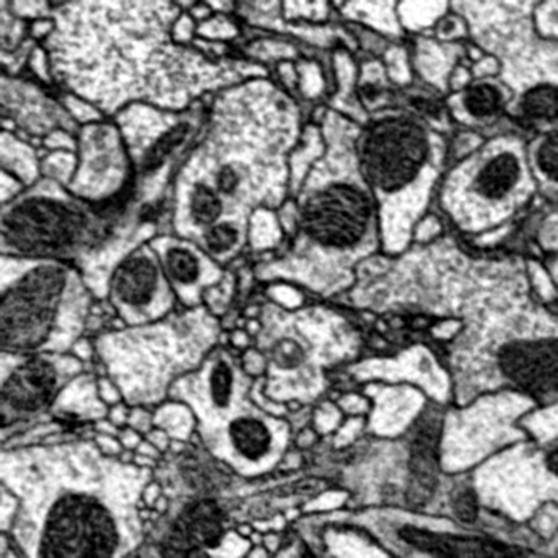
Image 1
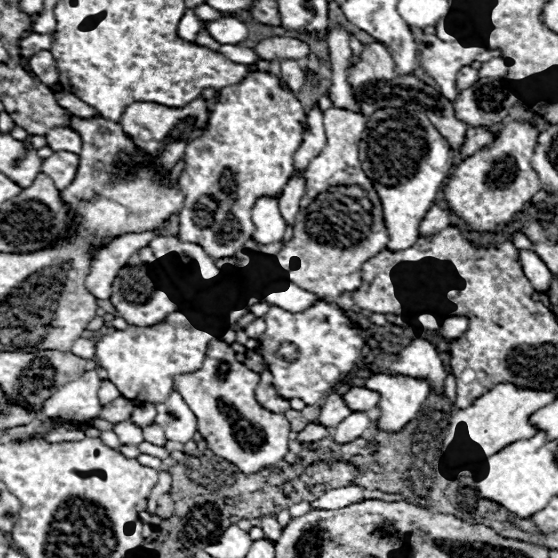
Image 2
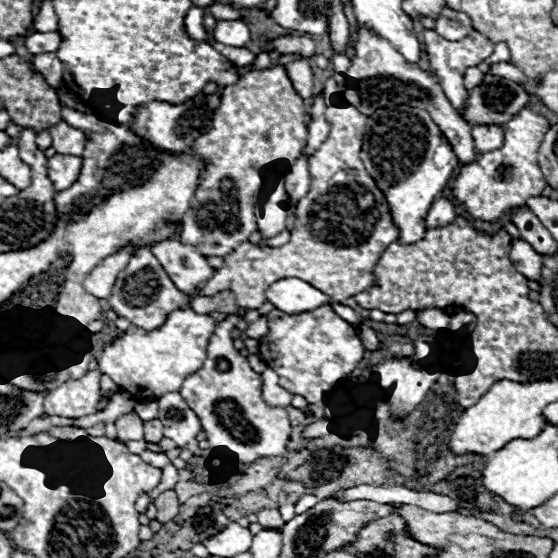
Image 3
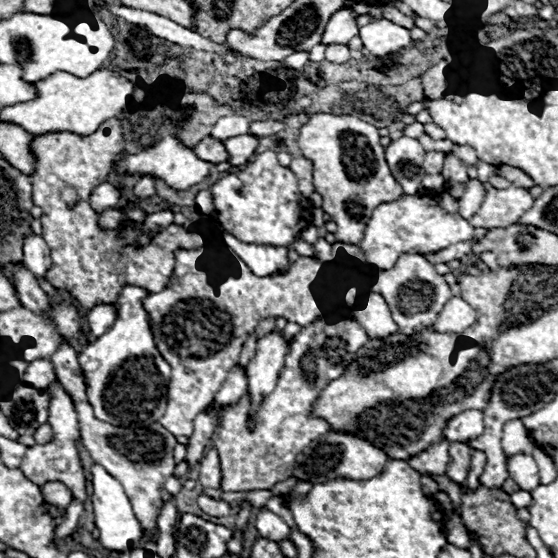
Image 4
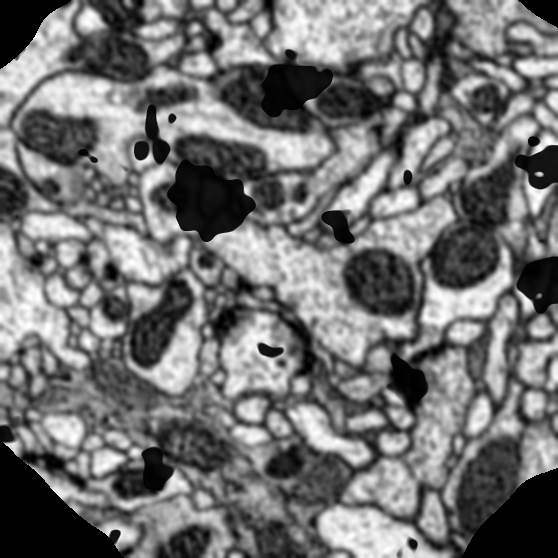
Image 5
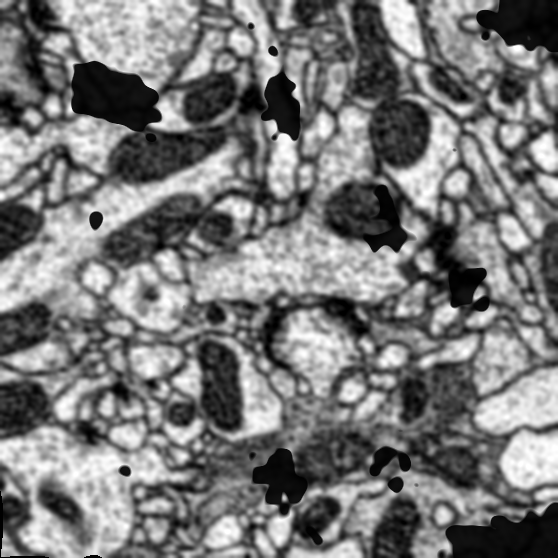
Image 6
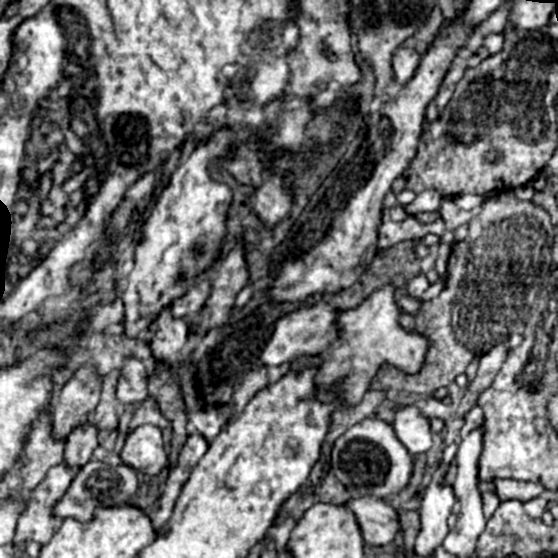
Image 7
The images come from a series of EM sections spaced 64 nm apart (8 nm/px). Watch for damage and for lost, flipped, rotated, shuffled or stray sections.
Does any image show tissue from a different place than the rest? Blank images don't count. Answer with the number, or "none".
7

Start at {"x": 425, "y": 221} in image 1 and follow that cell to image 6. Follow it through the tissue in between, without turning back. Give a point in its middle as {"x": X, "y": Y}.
{"x": 458, "y": 183}

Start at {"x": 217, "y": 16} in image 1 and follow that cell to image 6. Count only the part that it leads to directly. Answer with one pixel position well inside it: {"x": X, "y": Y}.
{"x": 240, "y": 42}

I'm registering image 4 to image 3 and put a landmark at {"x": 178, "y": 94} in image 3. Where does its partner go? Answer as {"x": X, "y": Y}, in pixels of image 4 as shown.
{"x": 339, "y": 481}

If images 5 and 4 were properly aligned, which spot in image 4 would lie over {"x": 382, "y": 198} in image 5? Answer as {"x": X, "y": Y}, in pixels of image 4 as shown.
{"x": 233, "y": 401}

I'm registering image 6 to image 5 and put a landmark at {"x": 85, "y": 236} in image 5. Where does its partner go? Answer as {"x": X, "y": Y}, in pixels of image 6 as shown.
{"x": 108, "y": 380}

